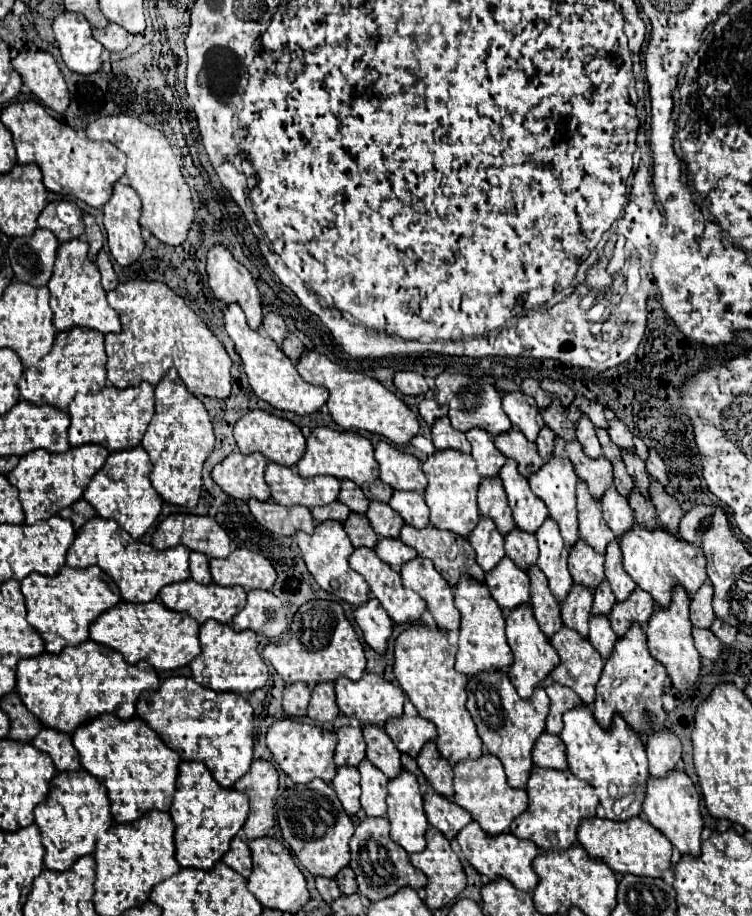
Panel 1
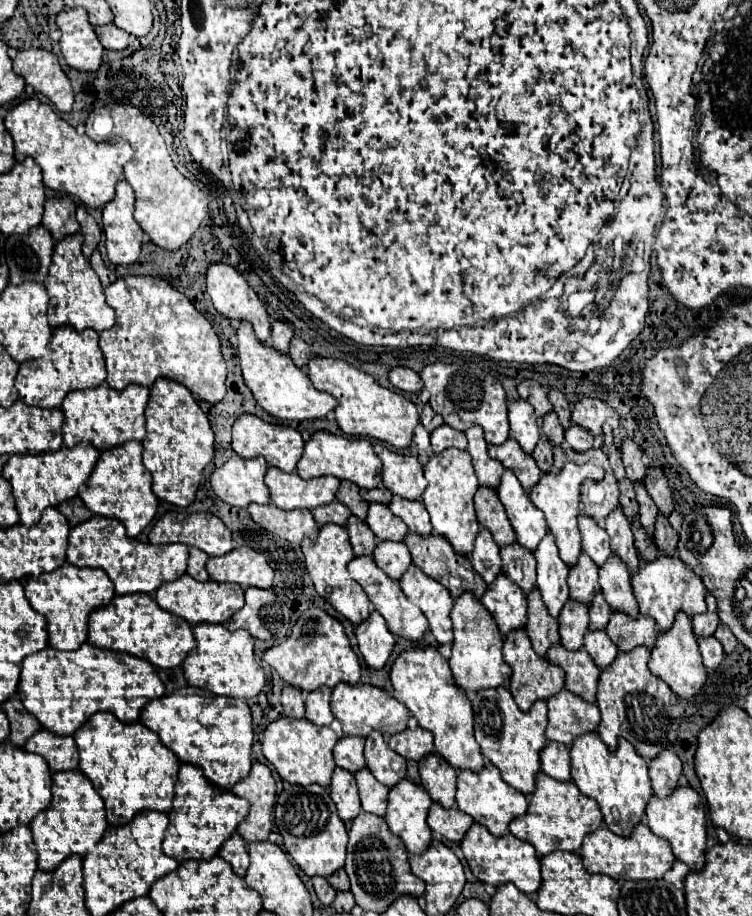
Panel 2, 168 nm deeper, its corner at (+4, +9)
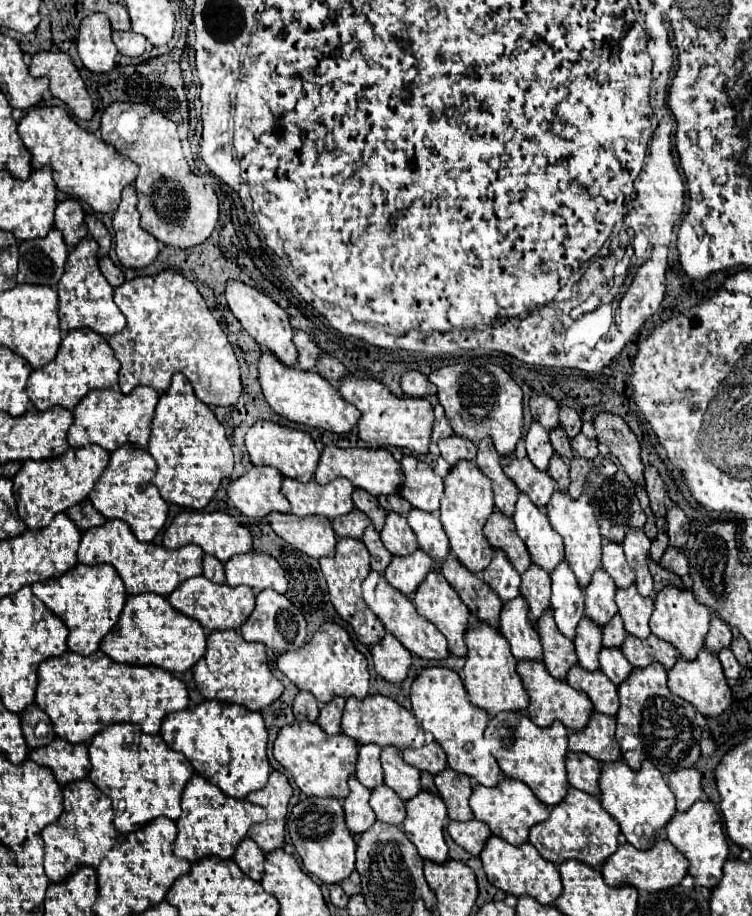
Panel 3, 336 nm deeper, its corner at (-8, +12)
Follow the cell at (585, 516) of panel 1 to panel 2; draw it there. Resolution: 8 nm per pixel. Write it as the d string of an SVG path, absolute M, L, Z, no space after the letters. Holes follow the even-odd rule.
M586 514L578 516L578 528L582 534L582 550L598 564L602 566L606 558L610 556L610 542L608 532L598 526L594 518L588 518Z

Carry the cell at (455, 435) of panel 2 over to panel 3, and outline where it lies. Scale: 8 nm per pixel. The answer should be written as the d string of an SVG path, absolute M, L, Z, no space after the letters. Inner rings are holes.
M452 435L448 439L440 439L438 449L450 467L454 467L462 459L466 459L466 461L476 459L476 445L468 439L458 437L458 435Z

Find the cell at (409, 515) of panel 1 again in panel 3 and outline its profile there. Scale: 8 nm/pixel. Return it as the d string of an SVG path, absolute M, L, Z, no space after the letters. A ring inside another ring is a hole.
M412 509L406 519L408 519L410 529L414 531L414 535L418 539L418 547L434 559L434 571L440 573L442 561L450 553L450 543L448 543L448 537L442 529L438 515L426 513L420 509Z

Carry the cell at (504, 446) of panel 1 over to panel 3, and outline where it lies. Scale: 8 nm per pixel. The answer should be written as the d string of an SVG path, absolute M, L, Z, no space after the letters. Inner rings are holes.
M512 459L510 465L504 467L506 477L518 487L518 491L526 493L536 507L546 507L548 499L556 491L556 483L546 471L538 471L528 459Z

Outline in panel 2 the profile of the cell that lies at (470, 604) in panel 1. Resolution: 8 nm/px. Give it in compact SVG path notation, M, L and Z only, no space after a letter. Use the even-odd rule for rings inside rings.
M464 594L454 600L450 618L454 622L454 644L452 658L448 662L456 684L468 692L506 684L506 680L510 678L510 666L502 656L502 634L500 630L496 630L494 618L492 614L488 614L488 610L484 610L482 602L476 602L472 594Z

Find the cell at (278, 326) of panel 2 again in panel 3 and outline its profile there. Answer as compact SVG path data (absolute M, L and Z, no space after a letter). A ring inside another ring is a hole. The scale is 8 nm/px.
M296 331L296 333L294 333L294 345L296 345L298 353L300 353L298 365L300 365L304 371L314 371L316 361L320 359L320 349L310 341L310 337L308 337L304 331Z

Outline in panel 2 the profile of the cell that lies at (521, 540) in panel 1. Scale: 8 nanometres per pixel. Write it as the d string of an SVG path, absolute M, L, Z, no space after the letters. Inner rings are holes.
M518 542L500 548L500 558L504 562L504 574L516 582L526 594L536 586L536 558L530 550L524 550Z

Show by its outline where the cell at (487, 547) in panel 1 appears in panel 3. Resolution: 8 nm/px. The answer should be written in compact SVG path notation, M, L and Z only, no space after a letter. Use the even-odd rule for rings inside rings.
M494 549L494 559L480 573L480 577L492 591L496 591L502 603L512 601L520 595L520 575L514 571L514 567L500 549Z

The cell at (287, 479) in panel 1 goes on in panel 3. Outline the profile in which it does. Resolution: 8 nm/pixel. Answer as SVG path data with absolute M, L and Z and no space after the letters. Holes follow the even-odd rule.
M284 479L282 495L290 501L292 513L298 517L320 515L326 519L336 519L354 509L352 503L354 485L348 479L336 479L328 485L318 485L316 481L300 483L296 479Z

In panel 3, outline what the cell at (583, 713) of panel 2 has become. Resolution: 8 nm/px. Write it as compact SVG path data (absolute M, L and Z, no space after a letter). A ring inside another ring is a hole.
M592 713L590 723L582 731L570 733L568 747L574 753L586 753L602 763L620 759L622 755L620 755L620 747L614 737L614 731L616 731L614 717L608 717L602 713Z

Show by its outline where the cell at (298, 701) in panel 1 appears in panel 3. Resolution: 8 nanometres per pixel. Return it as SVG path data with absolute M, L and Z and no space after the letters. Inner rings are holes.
M300 691L296 695L296 699L294 699L294 717L298 721L316 721L318 719L318 711L320 711L320 705L314 699L312 693Z

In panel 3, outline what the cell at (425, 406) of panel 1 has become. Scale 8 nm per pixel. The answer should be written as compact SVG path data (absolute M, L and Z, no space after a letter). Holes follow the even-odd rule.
M442 417L440 421L434 423L434 431L432 431L432 441L438 441L438 439L444 439L444 437L450 437L452 435L452 427L448 423L446 417Z

